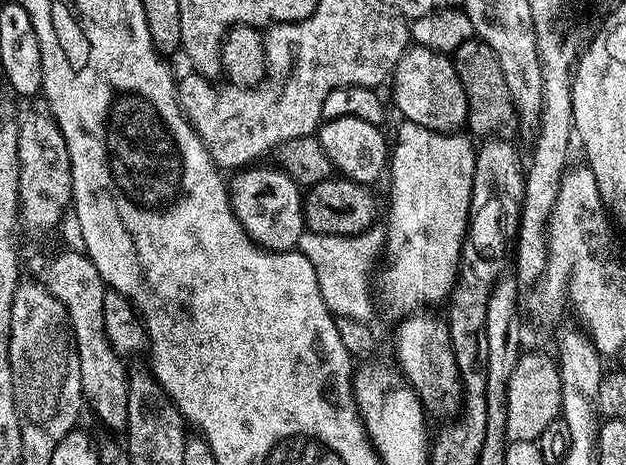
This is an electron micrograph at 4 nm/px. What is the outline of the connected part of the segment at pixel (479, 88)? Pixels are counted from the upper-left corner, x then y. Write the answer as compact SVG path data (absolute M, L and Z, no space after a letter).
M473 37L454 51L453 62L467 98L466 130L472 136L483 135L479 137L510 136L510 131L516 130L517 116L509 95L509 85L505 85L505 73L501 73L501 61L497 61L497 53L493 53L493 49L489 49L489 45L479 38Z

